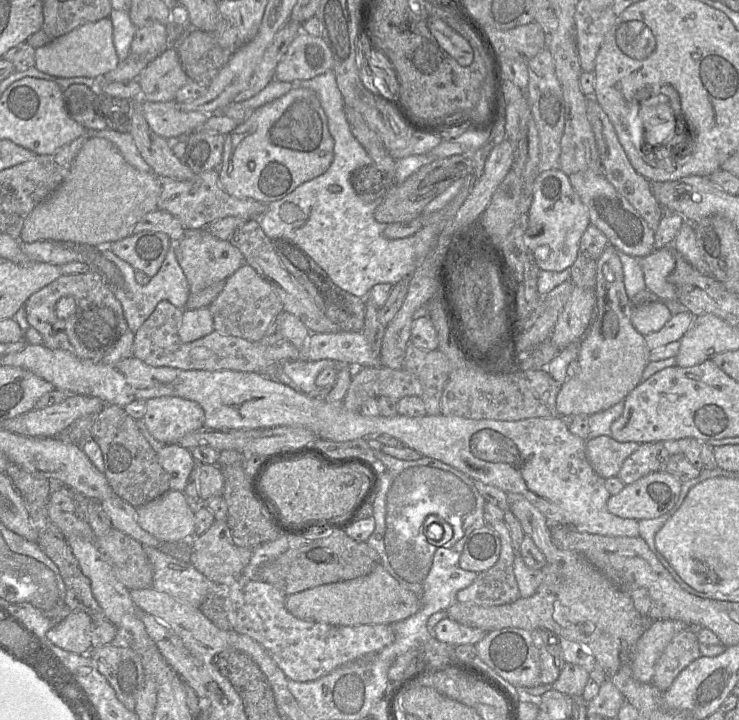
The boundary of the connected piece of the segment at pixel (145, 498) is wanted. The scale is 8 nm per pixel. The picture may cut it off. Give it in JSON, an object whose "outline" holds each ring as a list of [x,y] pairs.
{"outline":[[[103,405],[90,428],[91,437],[100,447],[104,460],[104,476],[114,493],[138,508],[170,490],[169,476],[158,463],[157,453],[139,431],[136,420],[122,407]]]}

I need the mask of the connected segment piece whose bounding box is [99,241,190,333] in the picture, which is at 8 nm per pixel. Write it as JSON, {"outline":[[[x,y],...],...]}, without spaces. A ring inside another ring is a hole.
{"outline":[[[176,241],[173,242],[173,246],[167,252],[159,271],[145,285],[141,285],[136,281],[135,269],[130,264],[116,256],[111,250],[99,248],[103,255],[117,267],[122,276],[123,282],[114,288],[114,292],[121,302],[129,330],[133,333],[140,328],[162,300],[170,301],[177,308],[183,309],[183,311],[187,308],[187,298],[190,293],[189,283],[177,261],[174,251],[175,243]]]}

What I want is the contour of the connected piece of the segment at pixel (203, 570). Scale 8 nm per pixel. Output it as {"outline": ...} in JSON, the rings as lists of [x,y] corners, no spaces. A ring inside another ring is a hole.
{"outline":[[[226,520],[215,521],[204,534],[191,539],[191,554],[189,563],[208,580],[218,586],[229,586],[231,581],[240,577],[248,565],[252,549],[234,544]]]}

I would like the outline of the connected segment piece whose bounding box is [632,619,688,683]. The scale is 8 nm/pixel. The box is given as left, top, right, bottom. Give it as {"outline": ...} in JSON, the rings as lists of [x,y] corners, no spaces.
{"outline":[[[654,620],[637,641],[632,658],[634,678],[641,683],[651,683],[655,665],[672,638],[688,628],[682,621]]]}

